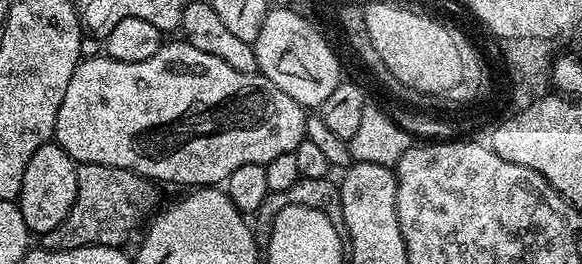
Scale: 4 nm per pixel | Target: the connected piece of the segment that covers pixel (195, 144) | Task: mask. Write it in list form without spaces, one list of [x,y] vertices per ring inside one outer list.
[[[179,42],[179,44],[163,43],[156,54],[138,62],[116,61],[107,54],[93,56],[90,60],[81,59],[72,74],[72,82],[68,82],[68,91],[64,93],[64,102],[60,102],[60,110],[56,114],[54,140],[78,164],[99,164],[113,168],[126,168],[137,176],[145,176],[151,182],[163,180],[166,184],[190,184],[186,186],[218,186],[221,185],[239,166],[264,164],[272,162],[272,158],[280,158],[280,154],[295,152],[300,142],[306,139],[306,118],[308,112],[303,105],[294,101],[284,90],[261,74],[240,74],[240,70],[232,70],[228,62],[220,62],[220,58],[212,58],[212,54],[204,54],[204,50],[196,50],[196,46]]]

